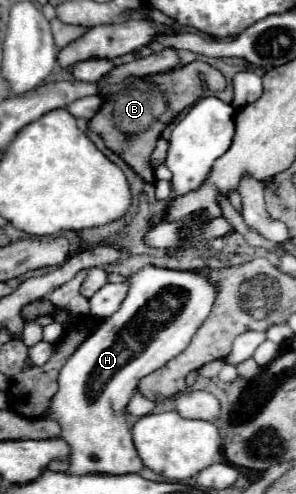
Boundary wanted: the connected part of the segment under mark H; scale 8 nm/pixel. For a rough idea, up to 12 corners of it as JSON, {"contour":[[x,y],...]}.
{"contour":[[145,267],[63,365],[47,419],[67,473],[139,473],[137,381],[215,301],[203,275]]}

